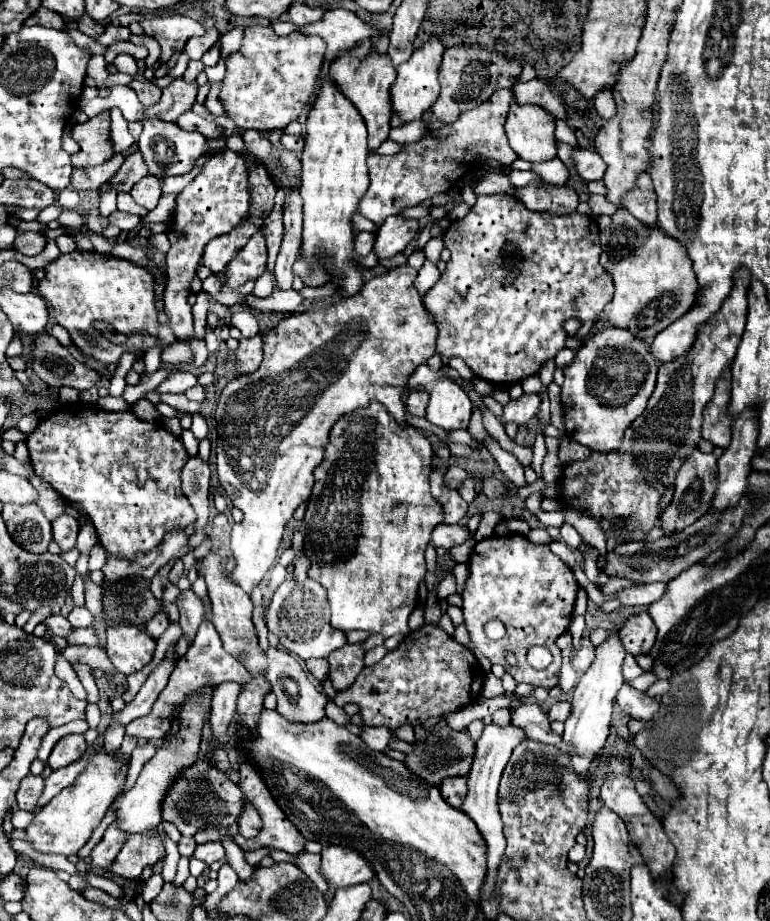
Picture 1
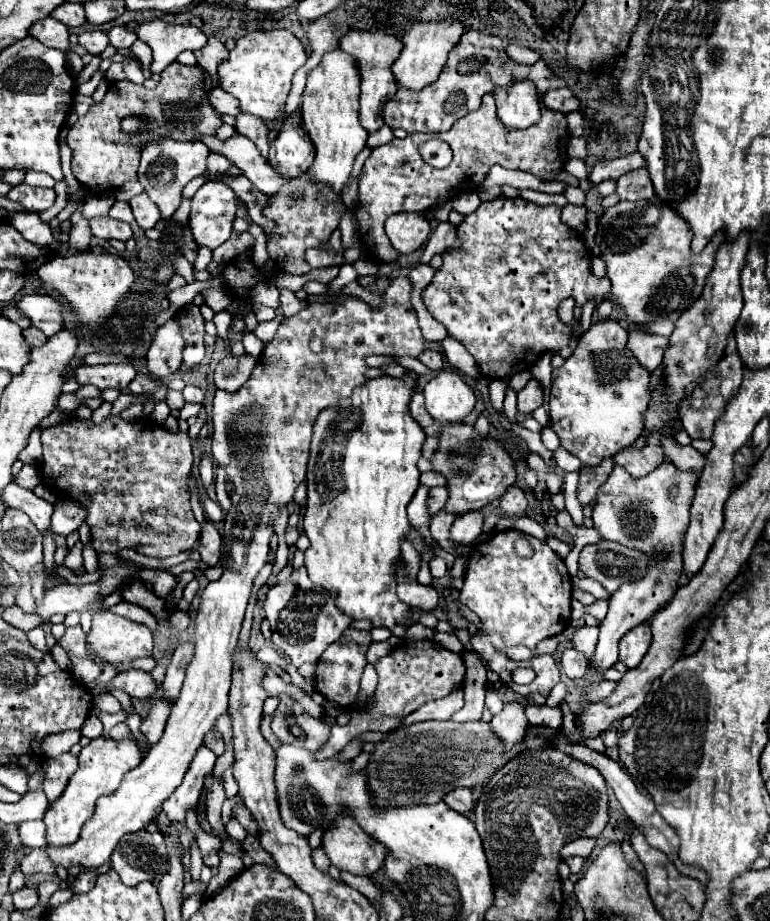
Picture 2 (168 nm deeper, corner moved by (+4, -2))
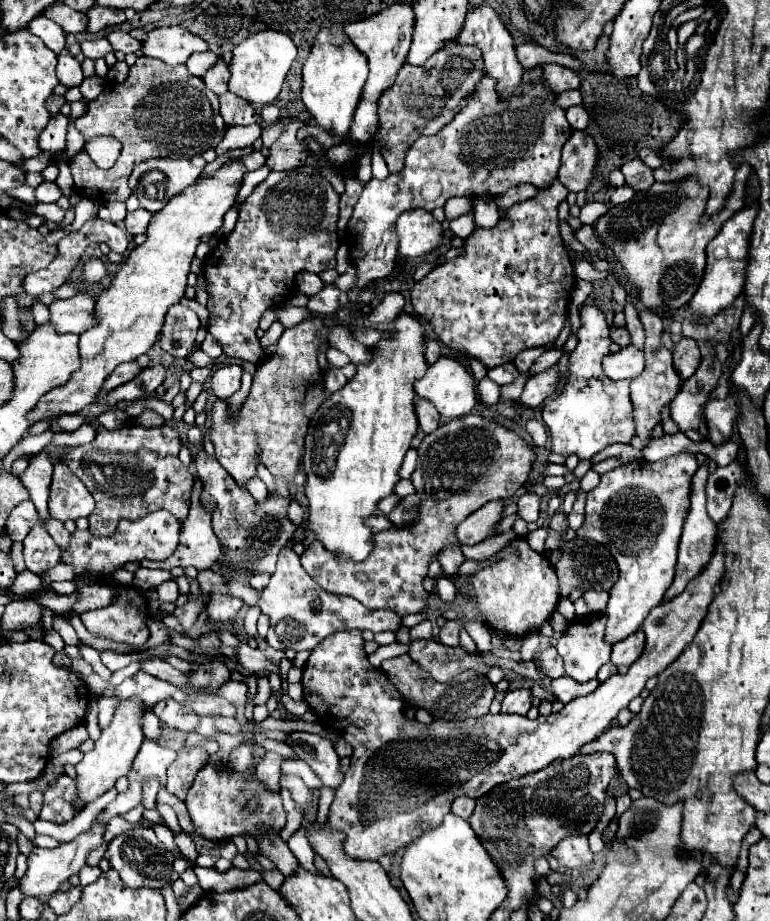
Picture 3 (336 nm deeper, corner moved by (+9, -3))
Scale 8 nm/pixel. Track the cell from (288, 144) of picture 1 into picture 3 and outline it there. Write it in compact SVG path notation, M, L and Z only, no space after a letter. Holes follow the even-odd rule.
M294 119L284 126L280 138L270 148L270 156L266 160L266 166L270 170L288 170L306 164L308 152L302 148L302 144L296 138L296 132L305 125L305 122Z

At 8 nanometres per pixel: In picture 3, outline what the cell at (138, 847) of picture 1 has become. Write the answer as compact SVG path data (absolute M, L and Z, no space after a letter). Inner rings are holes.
M132 828L116 836L108 846L106 858L128 888L162 888L170 878L174 864L174 854L166 850L150 828Z

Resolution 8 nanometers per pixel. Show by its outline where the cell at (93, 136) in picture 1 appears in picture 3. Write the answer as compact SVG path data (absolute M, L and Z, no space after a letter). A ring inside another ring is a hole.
M142 56L136 66L130 68L130 74L124 82L108 80L104 84L104 90L100 92L100 96L88 102L86 114L76 120L76 128L80 130L80 134L86 140L96 138L96 136L112 136L112 138L124 142L122 154L120 154L118 162L114 164L114 168L110 168L110 170L98 168L94 164L94 160L90 160L90 156L86 156L84 152L80 152L74 158L74 162L70 164L76 190L84 198L92 198L102 204L106 204L110 200L126 202L130 198L132 192L128 188L128 176L130 176L136 162L142 162L148 158L168 158L168 156L170 158L190 158L190 156L196 156L208 148L216 148L226 132L226 124L218 112L218 96L206 88L202 78L190 74L186 70L186 66L166 66L164 62L154 60L154 58L146 58L146 56Z

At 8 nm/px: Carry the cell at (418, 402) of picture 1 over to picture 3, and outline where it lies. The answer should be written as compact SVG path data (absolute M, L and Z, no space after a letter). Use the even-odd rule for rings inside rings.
M416 398L416 416L418 416L418 424L420 428L430 434L440 426L440 414L436 412L436 408L424 400L424 398Z

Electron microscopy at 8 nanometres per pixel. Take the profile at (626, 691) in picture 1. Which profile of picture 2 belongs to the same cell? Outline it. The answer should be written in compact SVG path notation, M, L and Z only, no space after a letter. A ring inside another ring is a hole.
M603 679L599 685L589 687L589 691L587 691L587 699L593 701L593 703L597 703L597 701L605 701L615 689L617 689L617 683L615 683L615 681L607 681L607 679Z

